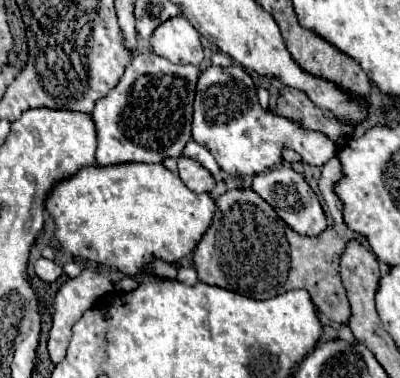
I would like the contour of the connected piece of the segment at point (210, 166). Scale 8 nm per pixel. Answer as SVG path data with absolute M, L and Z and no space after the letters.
M189 142L187 146L185 146L185 150L183 150L183 154L185 156L189 156L189 158L193 158L193 160L197 160L197 162L201 162L211 174L217 174L221 168L219 168L219 164L215 162L215 158L211 156L211 152L205 148L205 146L201 146L201 144L197 144L197 142Z

